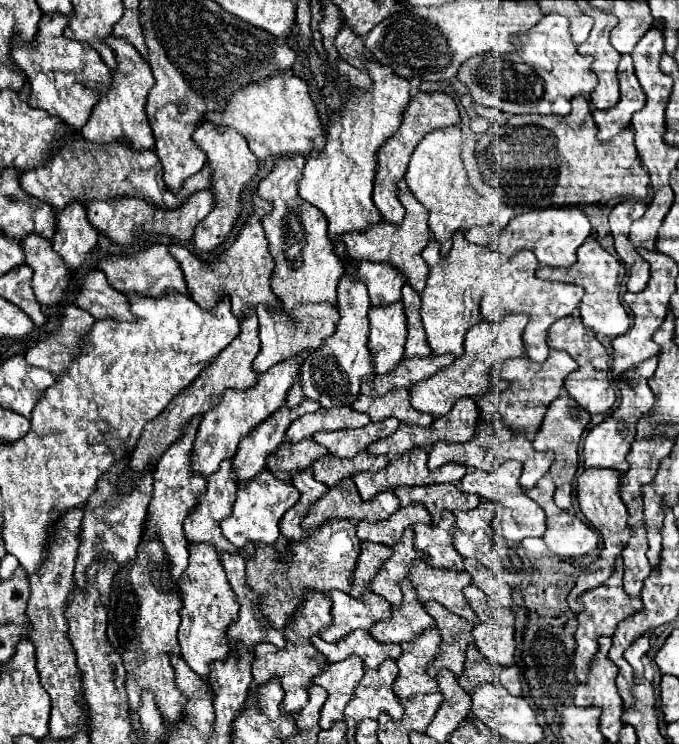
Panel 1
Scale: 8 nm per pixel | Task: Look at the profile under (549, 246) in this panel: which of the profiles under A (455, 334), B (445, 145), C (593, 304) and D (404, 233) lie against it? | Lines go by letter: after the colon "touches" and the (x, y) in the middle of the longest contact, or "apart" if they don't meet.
A: touches (482, 246)
B: touches (473, 226)
C: touches (564, 267)
D: apart

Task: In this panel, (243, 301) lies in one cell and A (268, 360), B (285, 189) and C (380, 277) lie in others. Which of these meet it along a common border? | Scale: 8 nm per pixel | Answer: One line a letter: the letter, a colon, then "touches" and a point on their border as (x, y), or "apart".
A: touches (268, 306)
B: touches (273, 261)
C: apart

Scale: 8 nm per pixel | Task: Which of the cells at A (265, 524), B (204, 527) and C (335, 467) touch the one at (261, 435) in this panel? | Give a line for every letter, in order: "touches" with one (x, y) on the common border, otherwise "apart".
A: touches (253, 476)
B: touches (233, 470)
C: apart

